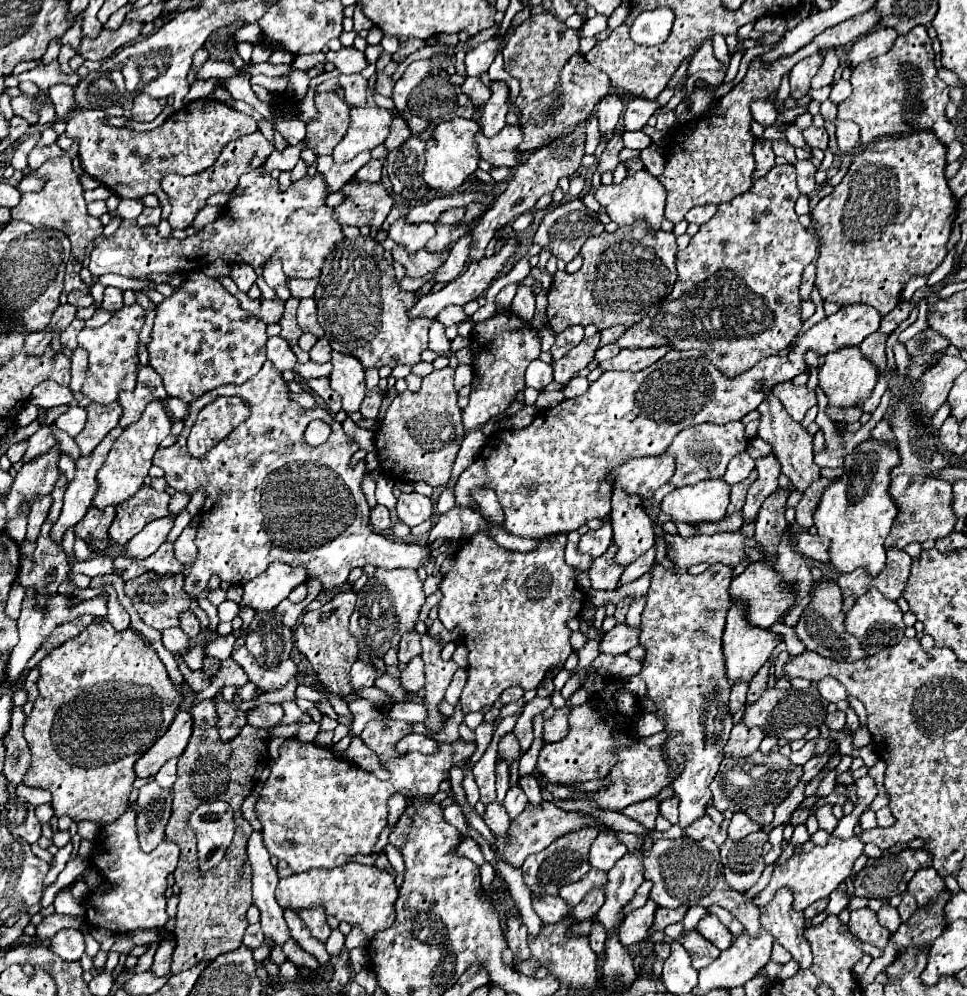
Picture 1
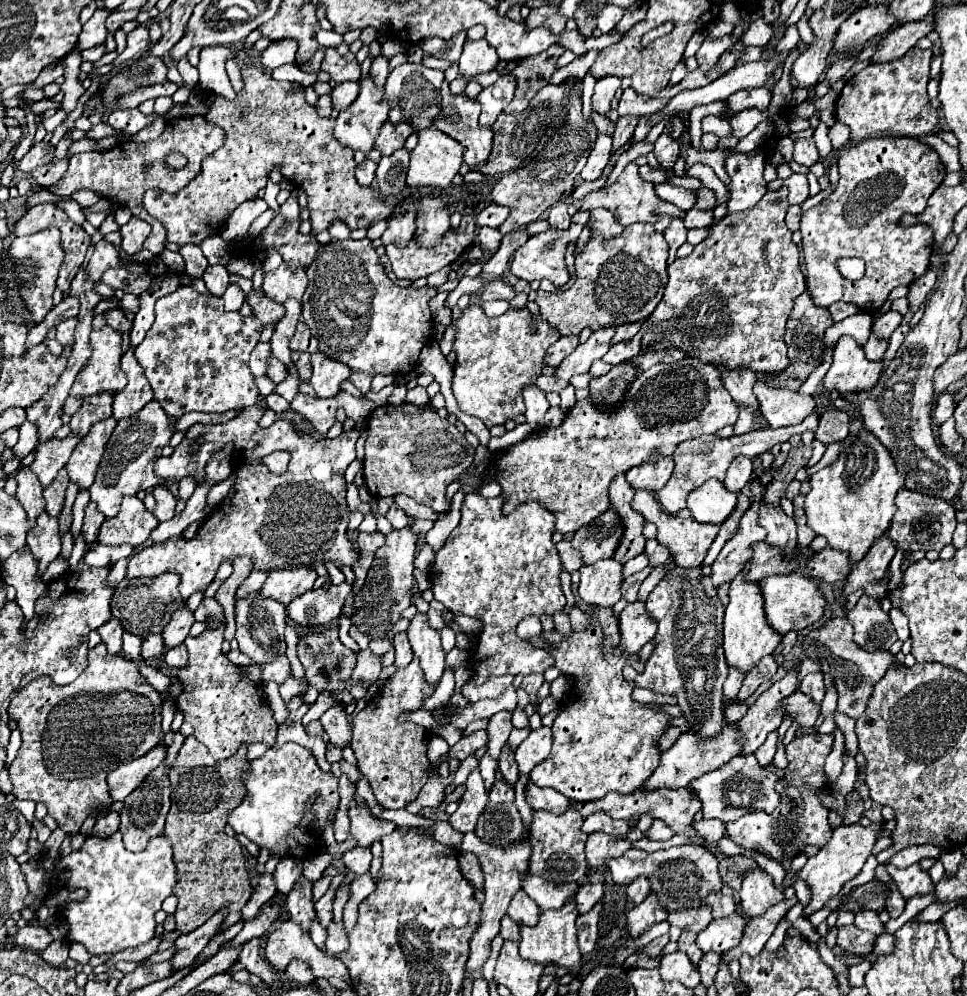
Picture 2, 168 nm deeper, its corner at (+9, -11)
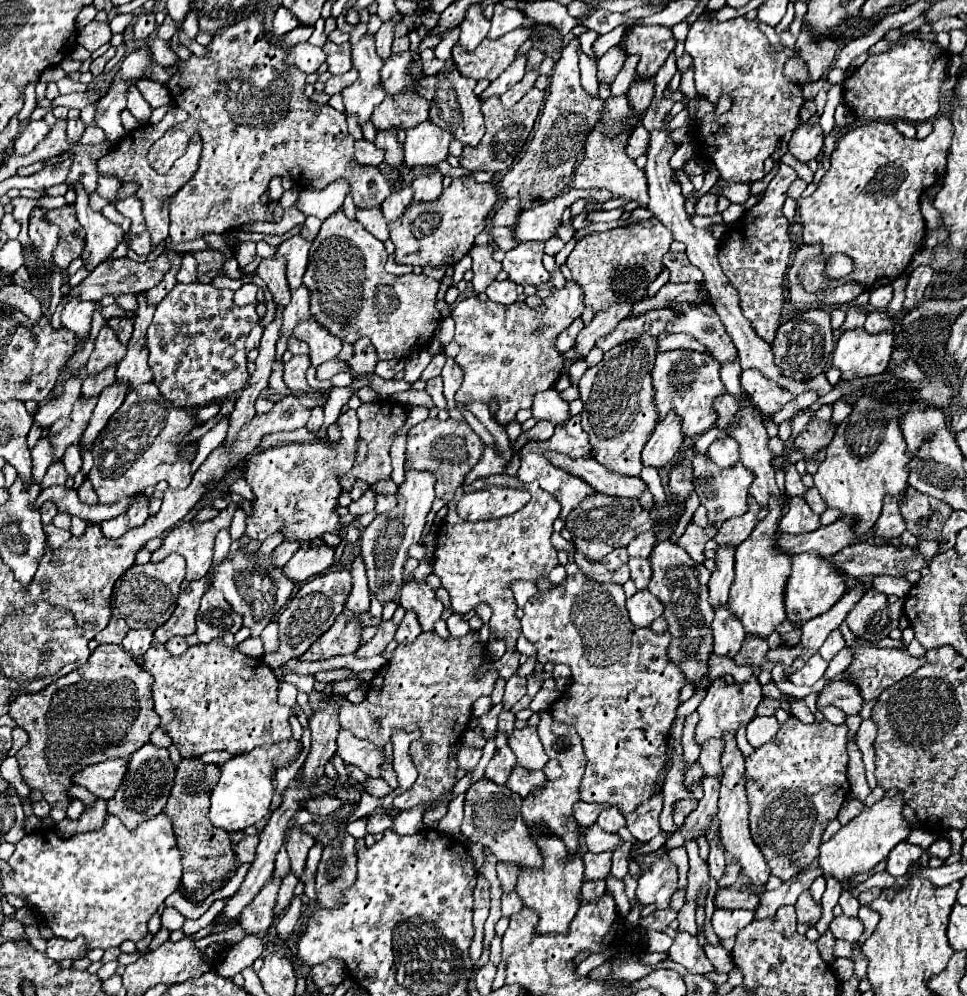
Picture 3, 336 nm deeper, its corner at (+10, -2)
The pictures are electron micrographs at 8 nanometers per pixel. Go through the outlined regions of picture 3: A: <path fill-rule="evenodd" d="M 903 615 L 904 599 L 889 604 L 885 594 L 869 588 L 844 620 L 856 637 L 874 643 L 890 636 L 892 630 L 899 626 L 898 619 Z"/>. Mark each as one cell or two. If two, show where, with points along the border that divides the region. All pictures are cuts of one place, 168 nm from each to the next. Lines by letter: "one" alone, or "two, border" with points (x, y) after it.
A: one

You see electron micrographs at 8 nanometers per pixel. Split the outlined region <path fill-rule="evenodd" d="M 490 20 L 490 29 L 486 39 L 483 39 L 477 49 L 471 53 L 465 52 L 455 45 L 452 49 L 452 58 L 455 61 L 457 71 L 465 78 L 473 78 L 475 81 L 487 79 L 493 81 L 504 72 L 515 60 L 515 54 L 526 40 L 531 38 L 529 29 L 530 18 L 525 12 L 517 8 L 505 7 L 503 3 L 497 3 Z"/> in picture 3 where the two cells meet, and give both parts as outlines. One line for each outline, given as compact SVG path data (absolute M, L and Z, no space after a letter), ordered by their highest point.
M497 3L495 11L490 20L490 29L486 39L498 40L501 36L512 32L512 30L527 26L530 18L525 12L517 8L505 7L503 3Z
M524 26L504 34L498 40L483 39L471 53L455 45L452 49L455 67L465 78L493 81L513 63L517 49L531 38L531 34L529 26Z

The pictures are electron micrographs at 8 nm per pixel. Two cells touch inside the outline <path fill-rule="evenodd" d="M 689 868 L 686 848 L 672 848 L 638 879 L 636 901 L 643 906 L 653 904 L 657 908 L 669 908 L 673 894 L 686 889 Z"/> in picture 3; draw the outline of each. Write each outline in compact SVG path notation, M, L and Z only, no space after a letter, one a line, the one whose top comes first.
M680 846L679 848L672 848L667 853L669 861L672 864L675 864L677 866L678 871L678 879L677 879L677 886L678 890L680 891L682 889L686 889L687 887L687 874L689 871L689 860L688 860L688 853L686 851L686 848L684 846Z
M667 853L663 854L638 879L636 901L641 905L653 904L657 908L669 908L673 894L678 890L678 869L669 860Z

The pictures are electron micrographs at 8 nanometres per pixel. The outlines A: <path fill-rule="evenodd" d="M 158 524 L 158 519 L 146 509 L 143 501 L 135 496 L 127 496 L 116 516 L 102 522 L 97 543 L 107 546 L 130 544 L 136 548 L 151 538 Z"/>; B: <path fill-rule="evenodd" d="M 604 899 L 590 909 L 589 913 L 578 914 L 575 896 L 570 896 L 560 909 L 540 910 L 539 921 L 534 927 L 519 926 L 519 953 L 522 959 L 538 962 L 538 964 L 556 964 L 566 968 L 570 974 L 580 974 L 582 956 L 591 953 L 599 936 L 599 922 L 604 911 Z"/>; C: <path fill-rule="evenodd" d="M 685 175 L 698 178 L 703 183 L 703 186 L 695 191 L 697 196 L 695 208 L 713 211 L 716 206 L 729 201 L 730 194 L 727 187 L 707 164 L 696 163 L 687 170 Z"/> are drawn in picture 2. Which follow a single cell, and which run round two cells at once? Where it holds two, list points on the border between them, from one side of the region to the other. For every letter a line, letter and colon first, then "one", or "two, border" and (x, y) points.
A: one
B: two, border (579, 914), (575, 920), (576, 940), (579, 950), (583, 954)
C: two, border (703, 186), (706, 186), (714, 193), (715, 206)

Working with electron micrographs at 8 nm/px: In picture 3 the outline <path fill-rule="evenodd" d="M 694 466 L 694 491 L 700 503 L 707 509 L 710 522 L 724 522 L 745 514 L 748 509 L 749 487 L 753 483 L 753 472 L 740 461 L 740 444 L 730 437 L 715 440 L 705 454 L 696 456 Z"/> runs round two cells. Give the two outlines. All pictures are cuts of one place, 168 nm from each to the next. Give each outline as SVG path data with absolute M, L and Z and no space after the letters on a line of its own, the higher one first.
M721 437L709 446L705 455L721 468L731 468L740 462L740 444L734 438Z
M705 454L696 456L693 466L694 491L699 496L700 503L707 509L707 518L710 522L724 522L745 514L750 497L749 487L753 483L753 472L747 470L741 461L731 468L721 468Z

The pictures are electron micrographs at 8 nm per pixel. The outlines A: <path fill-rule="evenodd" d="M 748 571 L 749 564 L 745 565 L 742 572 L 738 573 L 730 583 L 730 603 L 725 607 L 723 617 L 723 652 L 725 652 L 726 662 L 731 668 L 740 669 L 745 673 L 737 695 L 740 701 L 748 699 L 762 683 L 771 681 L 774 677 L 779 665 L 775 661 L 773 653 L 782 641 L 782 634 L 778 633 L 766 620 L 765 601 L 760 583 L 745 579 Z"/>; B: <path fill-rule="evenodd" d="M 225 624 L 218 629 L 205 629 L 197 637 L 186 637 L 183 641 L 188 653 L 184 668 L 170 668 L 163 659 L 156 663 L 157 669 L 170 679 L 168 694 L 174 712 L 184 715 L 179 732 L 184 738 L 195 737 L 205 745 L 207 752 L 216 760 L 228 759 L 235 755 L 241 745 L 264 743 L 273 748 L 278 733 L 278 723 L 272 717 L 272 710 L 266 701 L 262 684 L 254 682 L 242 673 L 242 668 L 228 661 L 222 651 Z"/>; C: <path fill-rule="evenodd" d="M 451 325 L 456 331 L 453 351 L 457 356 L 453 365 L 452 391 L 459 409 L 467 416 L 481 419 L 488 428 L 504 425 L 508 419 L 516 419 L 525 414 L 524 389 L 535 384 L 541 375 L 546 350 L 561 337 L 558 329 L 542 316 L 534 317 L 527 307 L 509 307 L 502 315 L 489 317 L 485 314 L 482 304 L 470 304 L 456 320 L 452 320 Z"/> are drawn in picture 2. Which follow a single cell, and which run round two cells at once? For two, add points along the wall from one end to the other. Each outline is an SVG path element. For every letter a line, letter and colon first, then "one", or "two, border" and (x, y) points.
A: two, border (772, 656), (764, 656), (745, 674)
B: one
C: one

